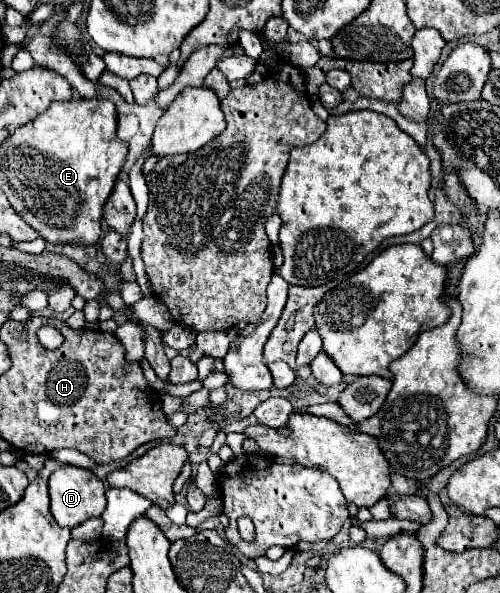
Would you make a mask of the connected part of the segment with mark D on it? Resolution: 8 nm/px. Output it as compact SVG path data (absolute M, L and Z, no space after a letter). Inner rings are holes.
M60 466L56 472L52 472L48 480L48 490L50 490L50 512L54 520L64 528L74 528L90 518L98 518L106 508L106 496L104 496L106 488L102 480L98 480L86 468Z

